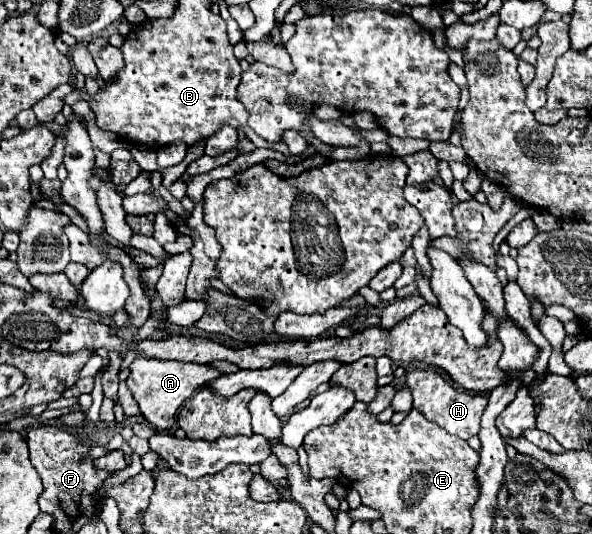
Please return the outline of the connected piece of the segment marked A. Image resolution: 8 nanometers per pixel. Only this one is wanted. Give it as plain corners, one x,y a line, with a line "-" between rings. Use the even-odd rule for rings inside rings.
137,356
133,364
129,366
131,374
127,378
127,386
133,392
141,414
147,418
149,424
153,424
157,430
167,430
175,422
175,414
179,406
193,396
193,392
207,382
221,376
221,372
213,370
207,364
195,364
195,362
179,362
179,360
157,360
157,358
145,358

